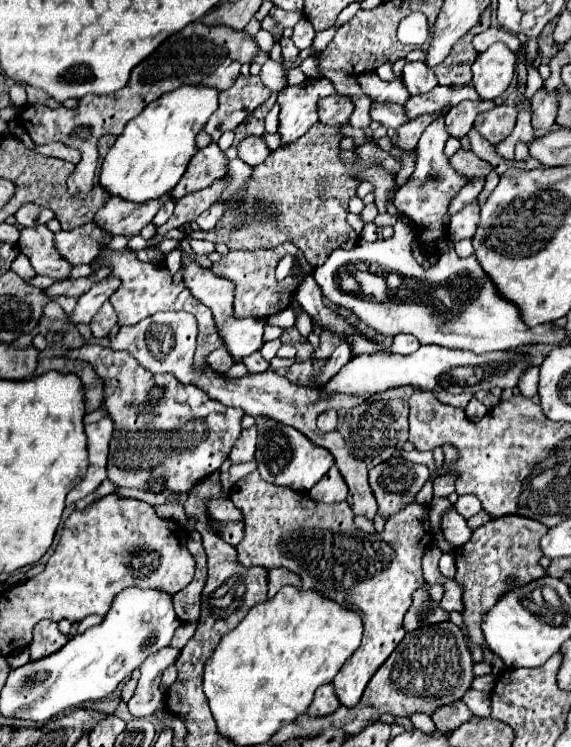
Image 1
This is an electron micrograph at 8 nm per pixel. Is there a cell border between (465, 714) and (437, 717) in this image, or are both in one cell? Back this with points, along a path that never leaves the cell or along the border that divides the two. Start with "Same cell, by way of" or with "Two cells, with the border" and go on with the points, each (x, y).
Same cell, by way of (451, 723)

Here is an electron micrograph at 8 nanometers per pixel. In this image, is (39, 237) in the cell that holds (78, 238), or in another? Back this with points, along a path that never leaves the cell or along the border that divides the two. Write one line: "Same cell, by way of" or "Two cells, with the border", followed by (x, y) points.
Two cells, with the border (55, 234), (53, 243), (55, 243), (57, 251), (60, 252), (60, 254), (70, 264), (73, 264), (74, 266)

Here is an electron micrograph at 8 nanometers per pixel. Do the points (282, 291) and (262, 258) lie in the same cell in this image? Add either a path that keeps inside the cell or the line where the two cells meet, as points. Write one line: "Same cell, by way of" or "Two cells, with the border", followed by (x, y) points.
Same cell, by way of (273, 285), (263, 281)

